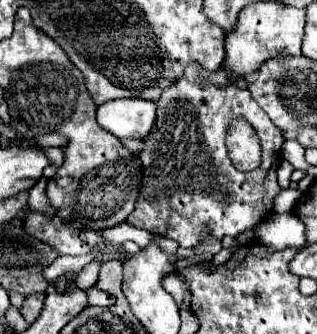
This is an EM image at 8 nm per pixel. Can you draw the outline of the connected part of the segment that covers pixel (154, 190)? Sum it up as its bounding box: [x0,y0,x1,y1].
[127,64,285,248]

